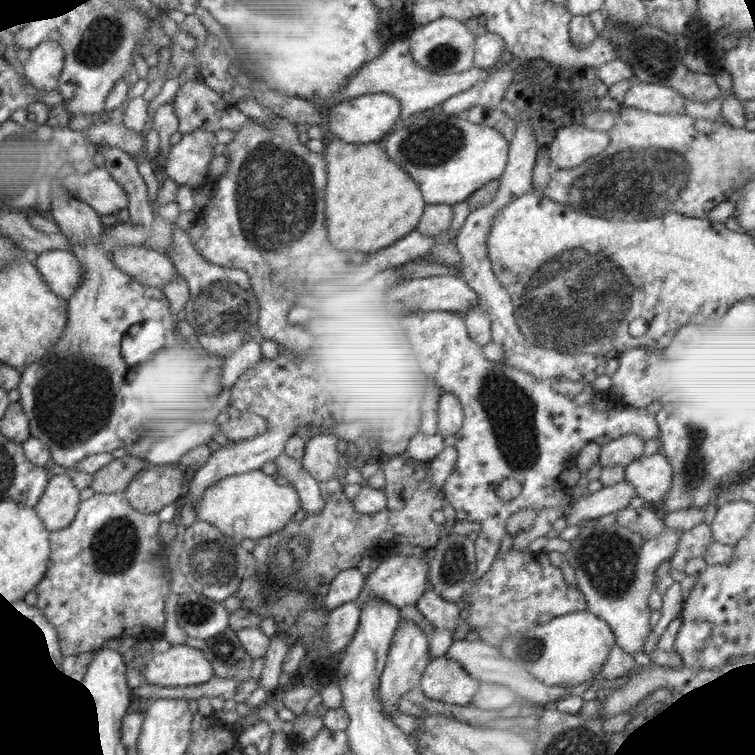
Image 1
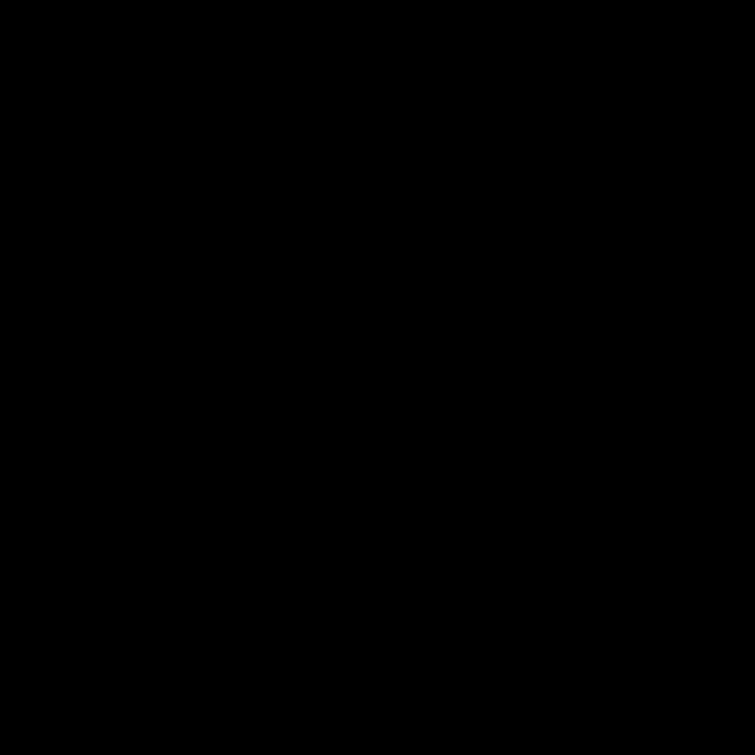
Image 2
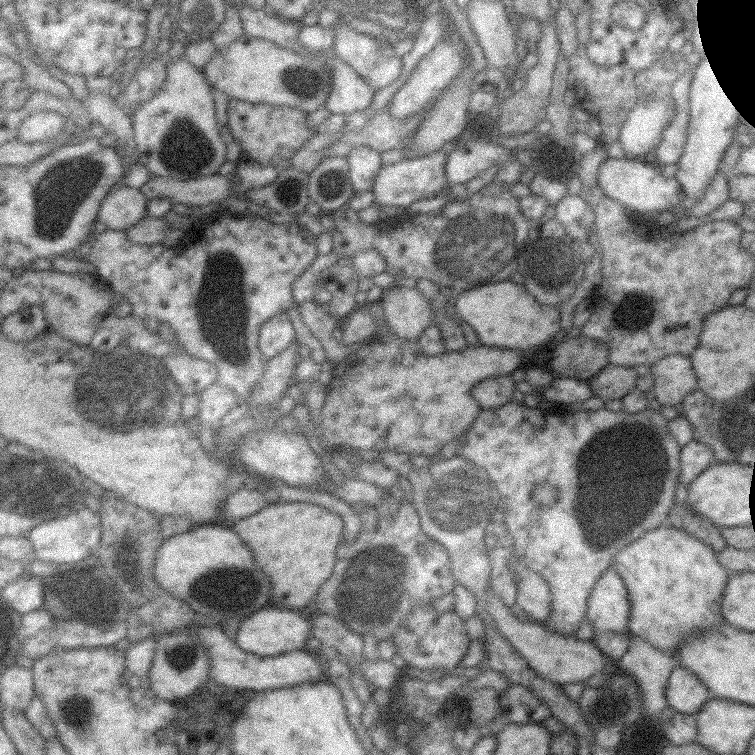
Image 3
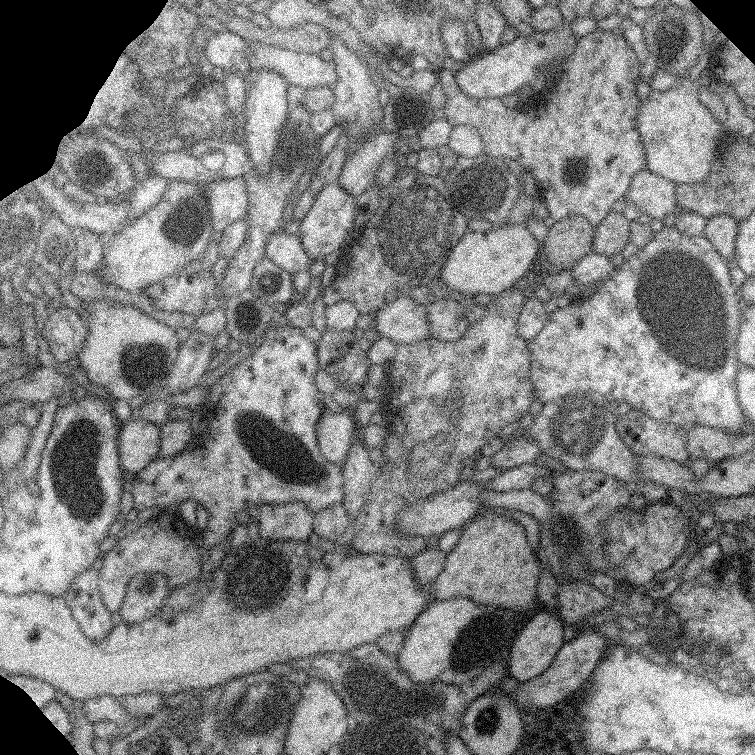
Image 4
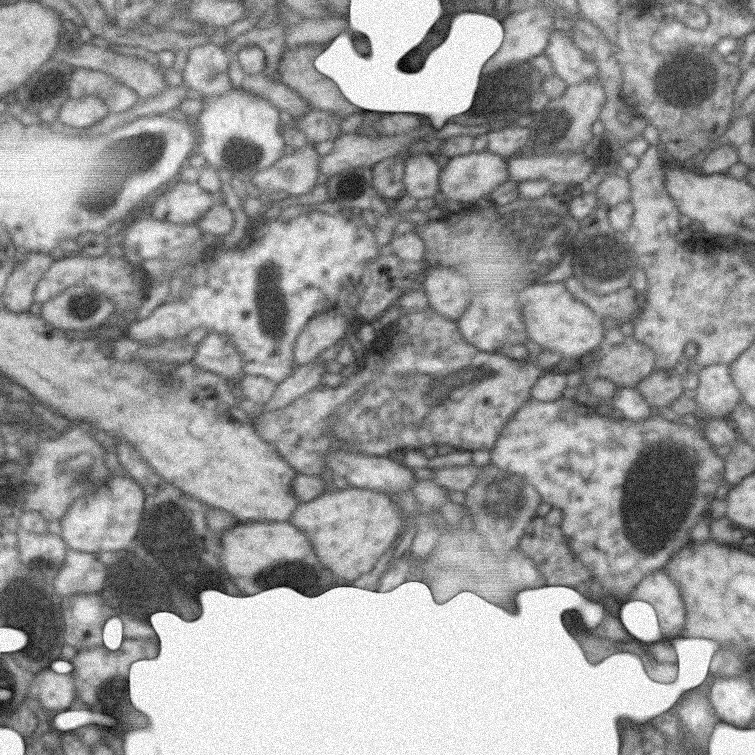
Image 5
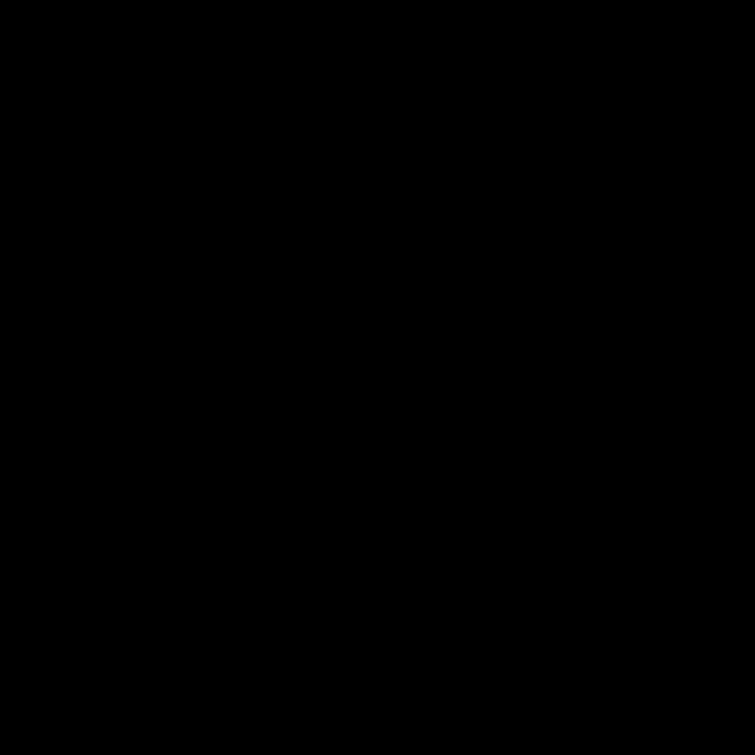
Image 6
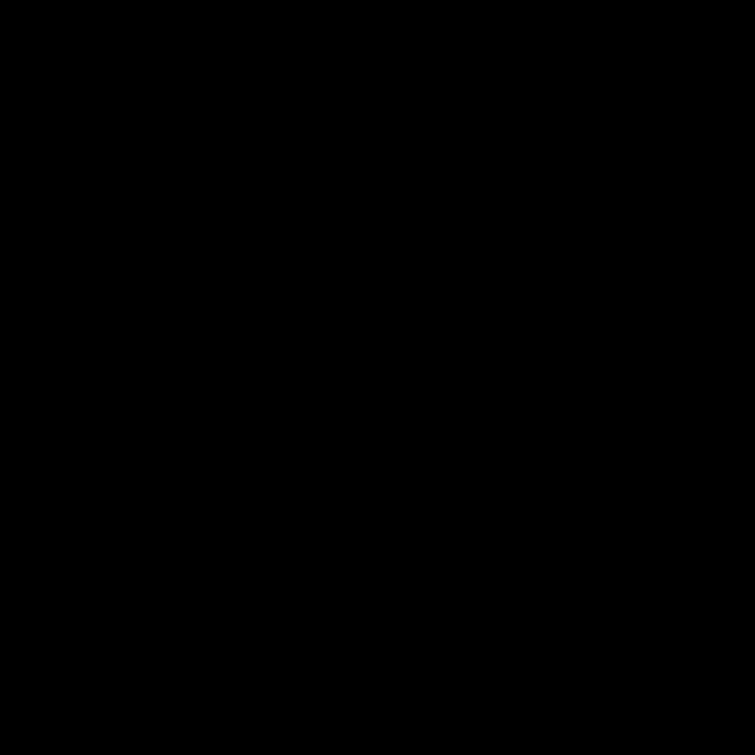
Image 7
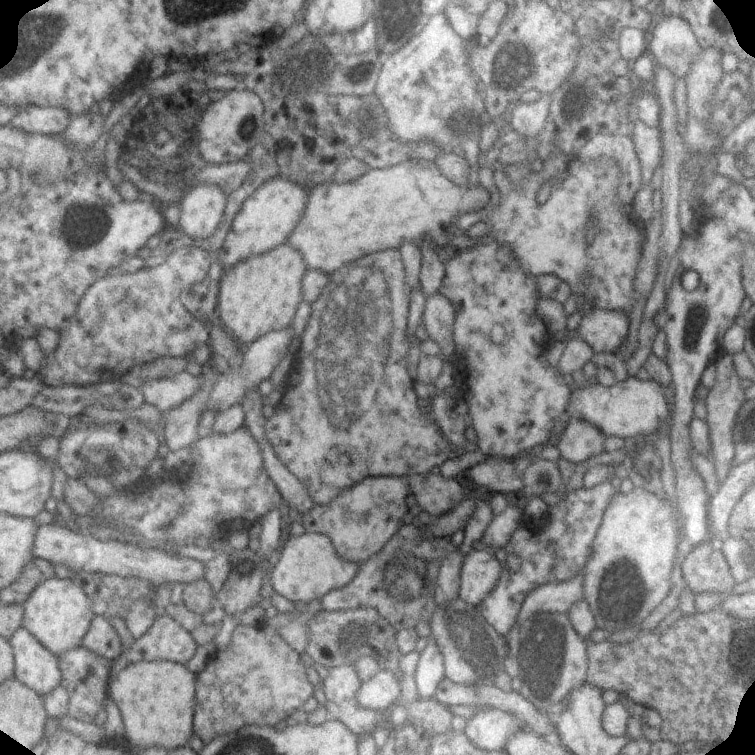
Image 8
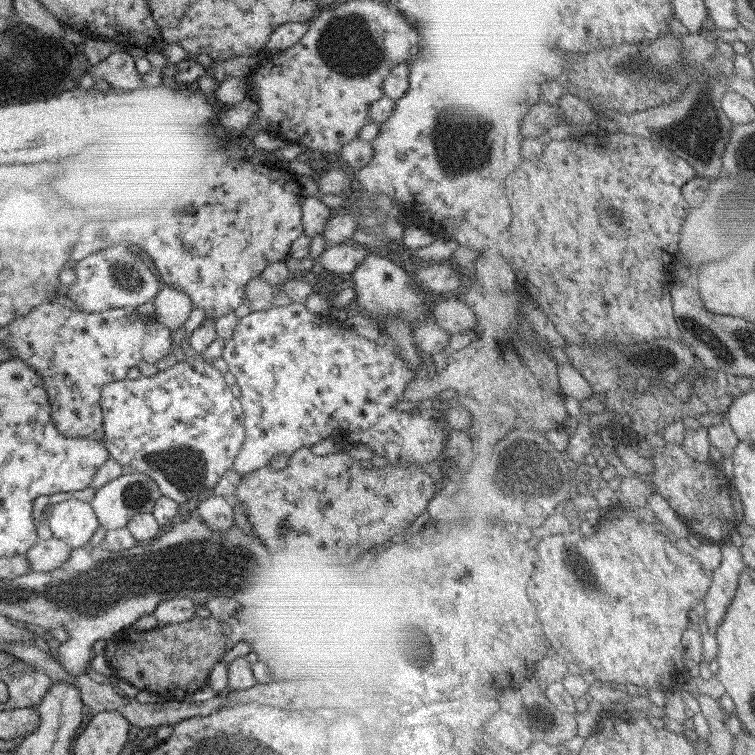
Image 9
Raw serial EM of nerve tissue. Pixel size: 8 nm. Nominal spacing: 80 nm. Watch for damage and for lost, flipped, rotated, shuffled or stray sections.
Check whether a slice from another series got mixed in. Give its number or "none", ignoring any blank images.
9

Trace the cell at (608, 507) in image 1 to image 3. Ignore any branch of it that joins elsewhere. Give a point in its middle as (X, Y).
(212, 189)

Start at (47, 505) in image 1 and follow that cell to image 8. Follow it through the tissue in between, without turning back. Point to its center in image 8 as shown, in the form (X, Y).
(166, 639)

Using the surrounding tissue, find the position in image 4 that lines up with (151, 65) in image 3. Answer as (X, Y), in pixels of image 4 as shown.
(55, 321)

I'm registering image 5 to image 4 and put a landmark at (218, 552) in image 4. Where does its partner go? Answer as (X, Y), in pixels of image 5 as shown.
(157, 332)

